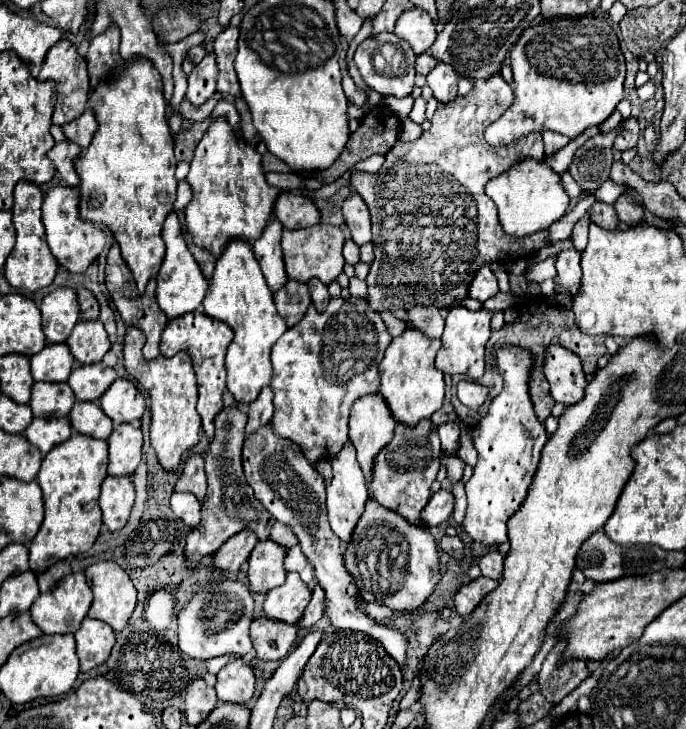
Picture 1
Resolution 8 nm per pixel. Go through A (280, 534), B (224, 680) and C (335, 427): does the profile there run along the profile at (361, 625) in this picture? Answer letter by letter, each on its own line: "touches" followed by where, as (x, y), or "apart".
A: touches (289, 527)
B: apart
C: touches (292, 441)

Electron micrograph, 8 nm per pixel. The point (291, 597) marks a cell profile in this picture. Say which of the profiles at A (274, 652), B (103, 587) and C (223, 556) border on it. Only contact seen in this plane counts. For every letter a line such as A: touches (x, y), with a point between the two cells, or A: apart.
A: touches (280, 620)
B: apart
C: apart

